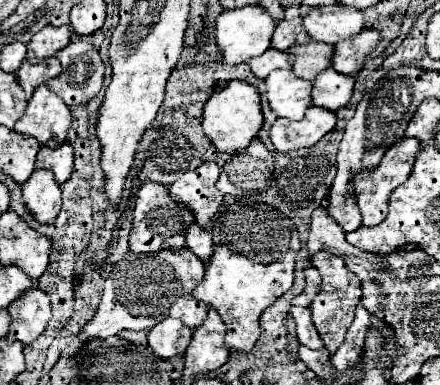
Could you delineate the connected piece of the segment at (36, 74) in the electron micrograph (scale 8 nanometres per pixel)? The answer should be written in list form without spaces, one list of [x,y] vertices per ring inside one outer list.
[[[56,56],[48,58],[46,62],[42,64],[30,64],[28,60],[20,66],[20,70],[16,72],[16,78],[20,82],[20,86],[24,88],[26,92],[26,98],[32,96],[34,88],[48,82],[50,78],[54,78],[56,74],[60,74],[60,62]]]

